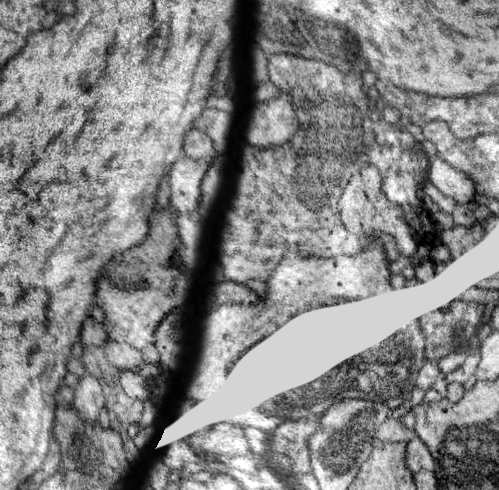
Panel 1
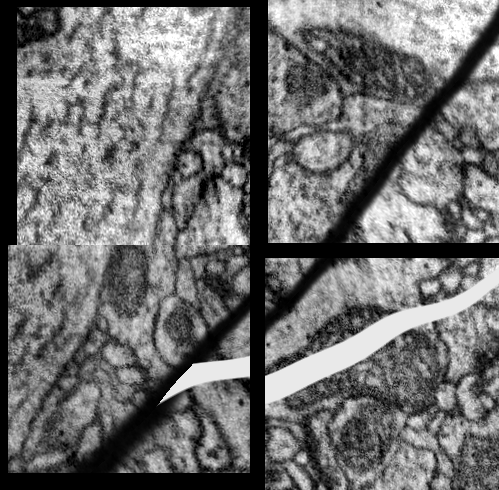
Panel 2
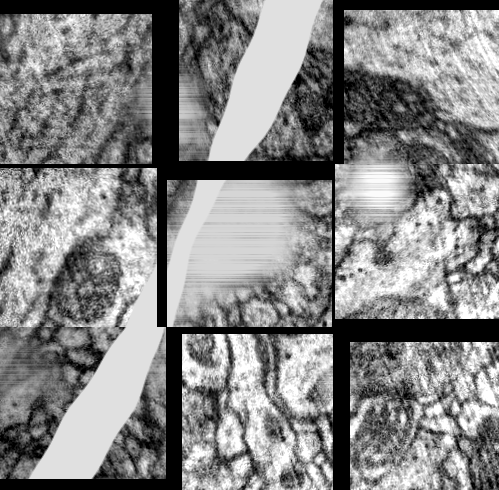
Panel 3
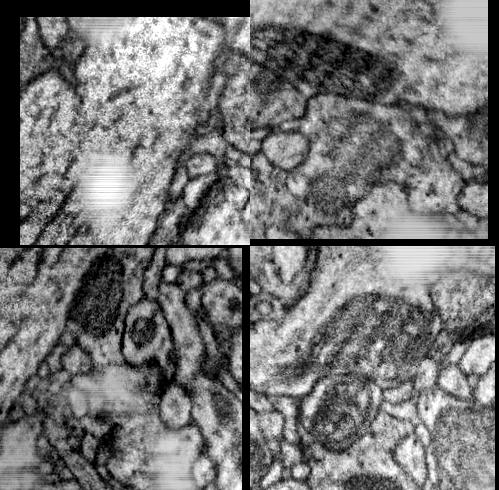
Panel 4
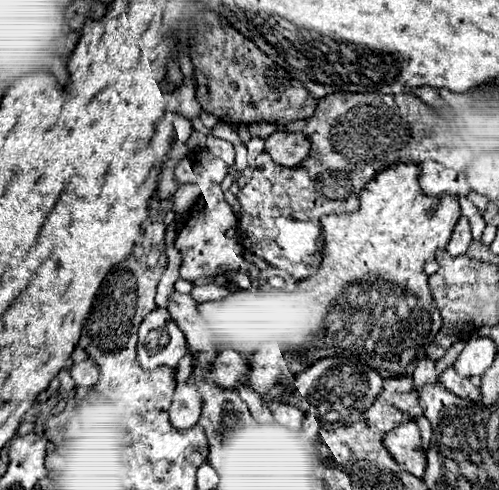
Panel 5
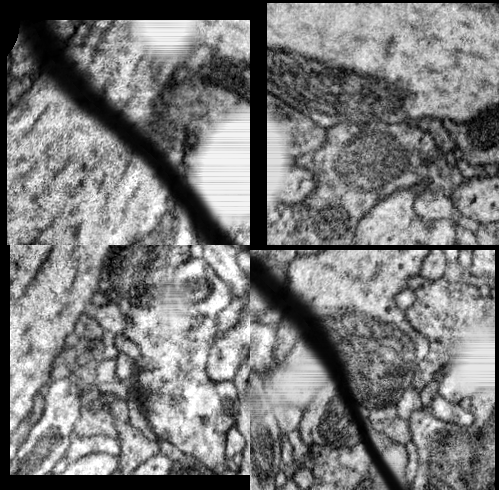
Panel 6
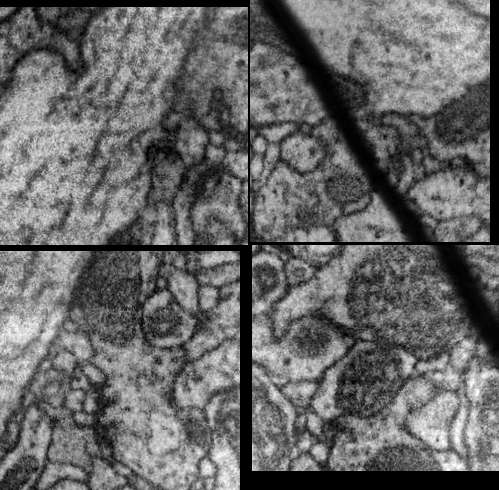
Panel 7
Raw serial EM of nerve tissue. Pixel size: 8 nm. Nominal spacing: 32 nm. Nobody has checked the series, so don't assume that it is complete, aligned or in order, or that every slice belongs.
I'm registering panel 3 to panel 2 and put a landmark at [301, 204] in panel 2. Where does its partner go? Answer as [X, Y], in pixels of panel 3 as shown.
[301, 238]

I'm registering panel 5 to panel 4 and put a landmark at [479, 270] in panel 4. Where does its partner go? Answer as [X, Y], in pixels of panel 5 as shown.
[478, 261]

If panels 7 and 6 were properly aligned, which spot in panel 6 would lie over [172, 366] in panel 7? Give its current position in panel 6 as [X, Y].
[208, 332]

